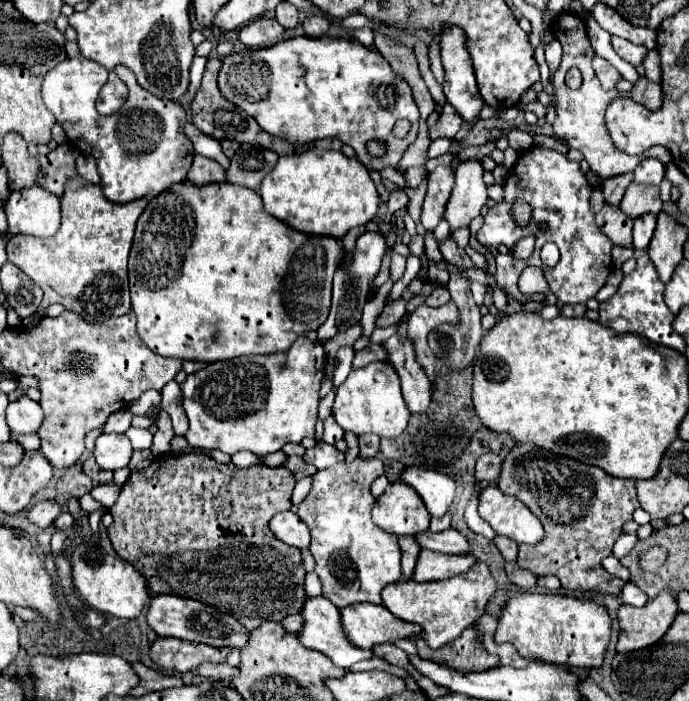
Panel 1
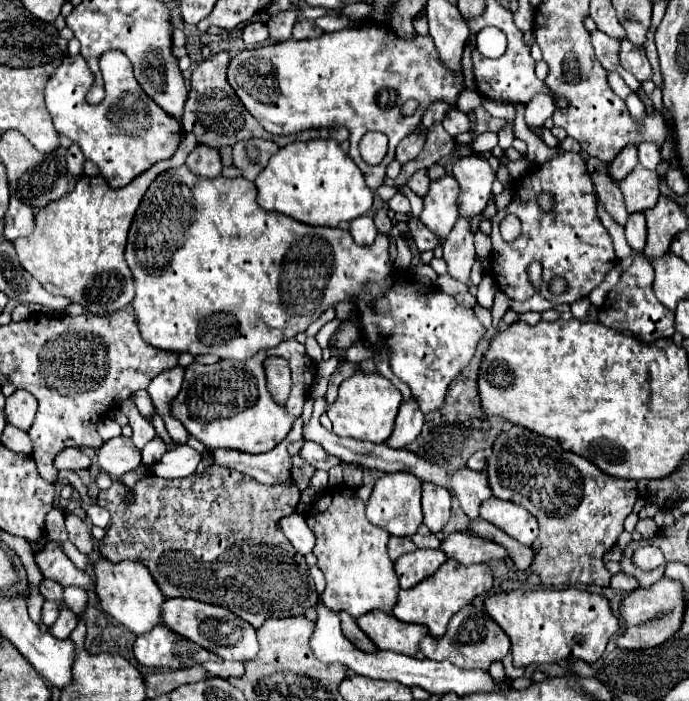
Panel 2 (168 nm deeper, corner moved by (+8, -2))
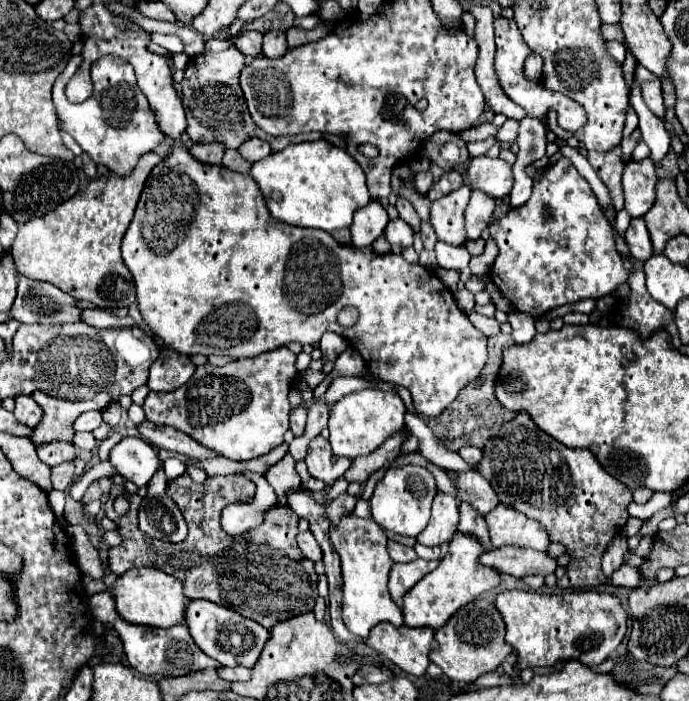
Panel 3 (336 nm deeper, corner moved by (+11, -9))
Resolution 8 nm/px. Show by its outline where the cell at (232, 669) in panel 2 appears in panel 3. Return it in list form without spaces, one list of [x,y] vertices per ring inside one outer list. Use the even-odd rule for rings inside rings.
[[[218,668],[216,670],[220,678],[228,680],[228,682],[244,682],[250,678],[250,668]]]

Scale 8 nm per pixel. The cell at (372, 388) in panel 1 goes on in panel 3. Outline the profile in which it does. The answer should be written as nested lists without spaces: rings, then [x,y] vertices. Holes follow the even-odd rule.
[[[360,390],[342,396],[330,410],[328,430],[330,430],[330,444],[334,454],[356,458],[366,456],[372,450],[376,450],[386,438],[390,438],[394,432],[398,432],[404,426],[404,412],[406,406],[400,400],[398,394],[382,392],[382,390]]]

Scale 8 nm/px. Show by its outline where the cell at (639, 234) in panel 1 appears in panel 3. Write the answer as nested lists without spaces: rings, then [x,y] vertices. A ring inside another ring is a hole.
[[[632,218],[624,238],[630,248],[632,258],[644,262],[652,256],[652,242],[650,242],[650,236],[648,236],[648,230],[646,230],[646,224],[642,218]]]

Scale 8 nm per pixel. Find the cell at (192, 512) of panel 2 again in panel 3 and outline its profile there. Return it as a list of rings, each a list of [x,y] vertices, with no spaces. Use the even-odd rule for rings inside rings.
[[[188,474],[168,480],[166,494],[176,502],[188,524],[186,540],[178,544],[156,540],[138,528],[138,510],[142,502],[138,494],[130,496],[132,506],[126,516],[114,516],[112,500],[118,494],[124,494],[124,490],[120,486],[112,486],[104,504],[106,516],[116,522],[116,530],[122,536],[122,544],[108,550],[110,572],[124,574],[134,566],[158,568],[184,584],[184,596],[188,600],[210,600],[262,624],[268,630],[280,620],[306,614],[314,608],[318,598],[318,574],[314,572],[314,564],[306,560],[296,546],[298,516],[294,512],[274,504],[264,512],[264,522],[260,526],[240,536],[230,536],[222,530],[220,514],[228,504],[254,500],[256,486],[242,474],[208,478],[204,484],[194,484]]]

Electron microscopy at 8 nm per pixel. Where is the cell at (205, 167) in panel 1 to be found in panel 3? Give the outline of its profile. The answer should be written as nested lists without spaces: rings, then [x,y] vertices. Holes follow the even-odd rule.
[[[194,144],[190,148],[190,154],[200,162],[200,164],[208,164],[208,166],[220,166],[222,164],[222,156],[224,156],[224,148],[216,146],[216,144]]]

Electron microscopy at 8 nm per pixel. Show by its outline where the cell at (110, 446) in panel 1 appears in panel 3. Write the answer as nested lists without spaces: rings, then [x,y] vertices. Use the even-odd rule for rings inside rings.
[[[122,438],[110,450],[108,460],[122,478],[134,482],[138,488],[146,486],[160,466],[160,458],[142,438]]]

